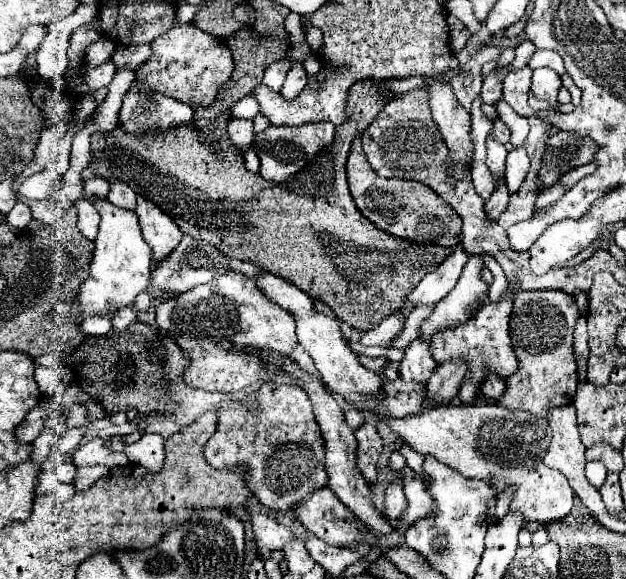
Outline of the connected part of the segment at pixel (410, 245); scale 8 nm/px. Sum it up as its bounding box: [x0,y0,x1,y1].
[83,25,451,331]

